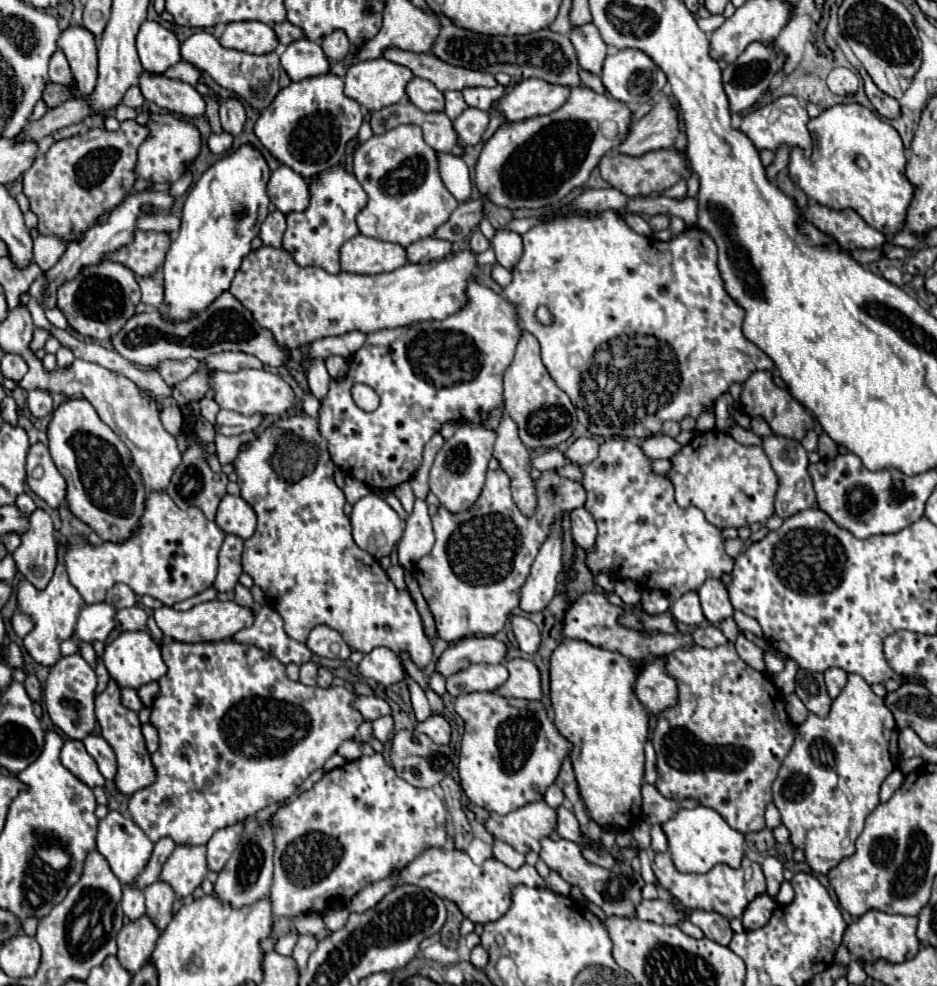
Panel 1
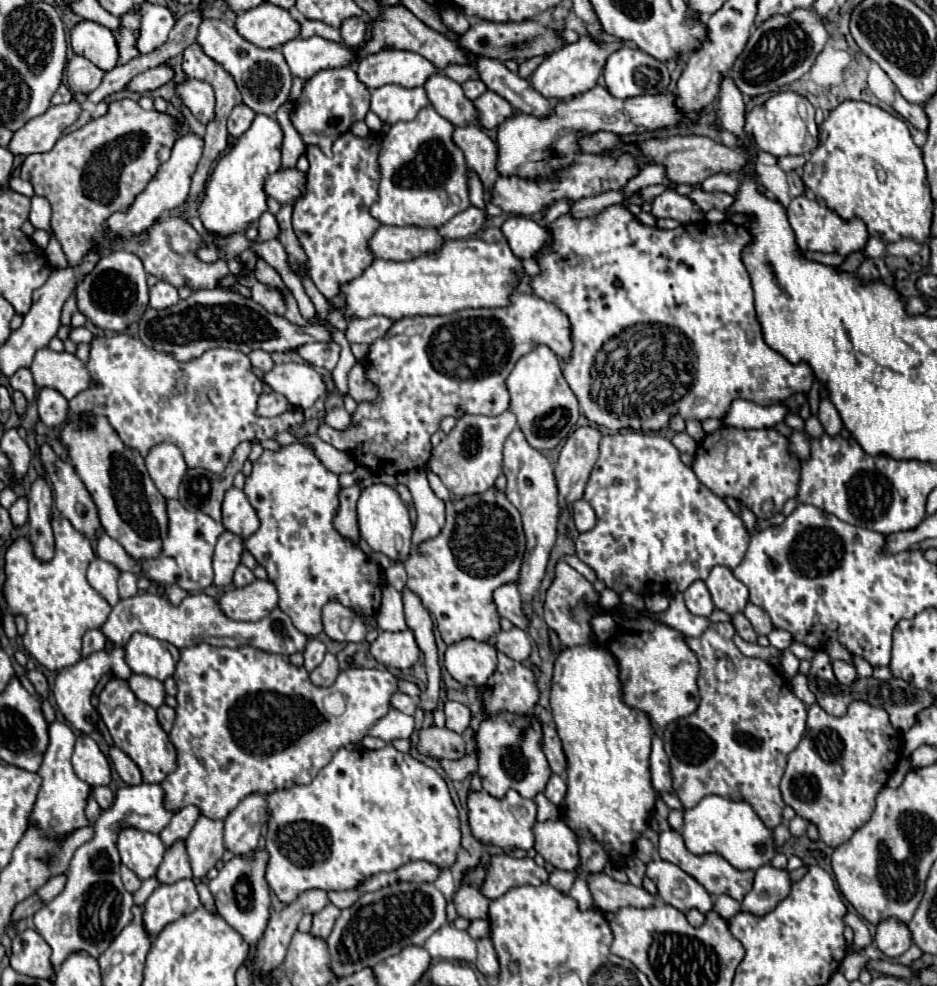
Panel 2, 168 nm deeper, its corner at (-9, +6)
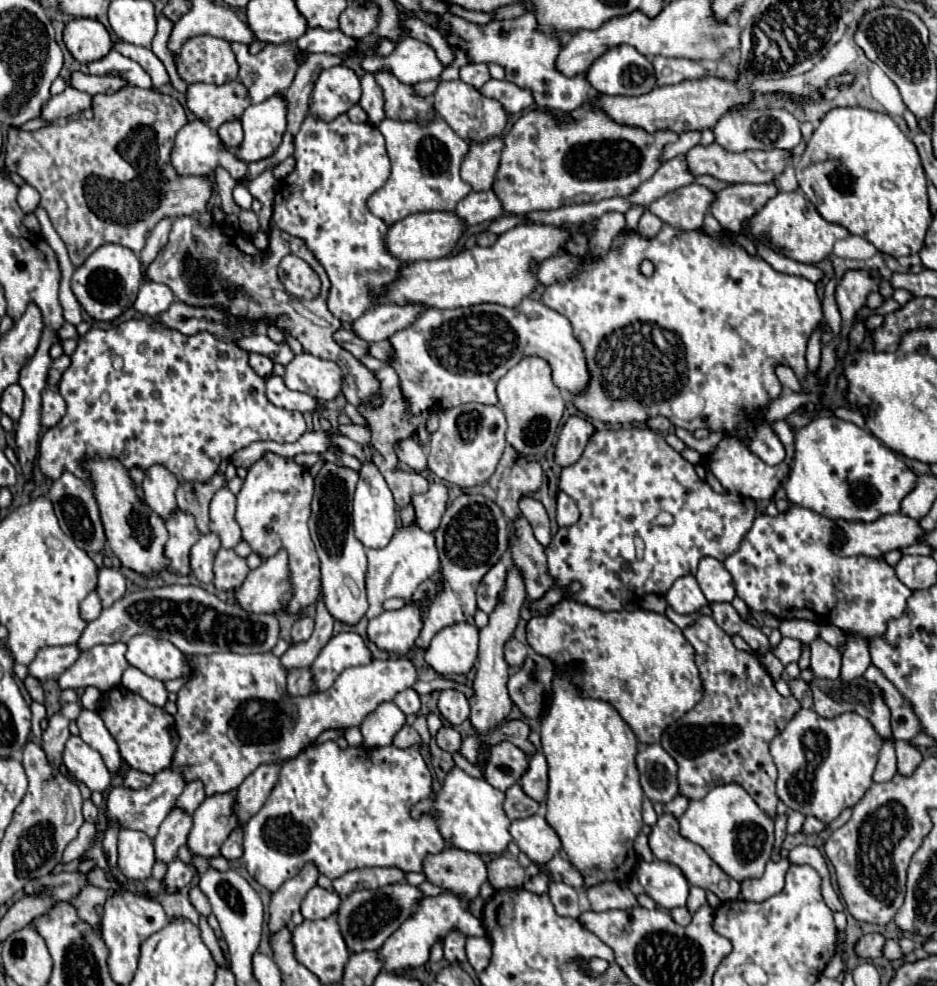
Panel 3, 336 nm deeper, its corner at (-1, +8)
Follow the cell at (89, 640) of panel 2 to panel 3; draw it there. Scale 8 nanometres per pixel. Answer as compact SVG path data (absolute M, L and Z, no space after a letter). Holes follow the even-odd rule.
M76 645L66 647L44 647L36 653L34 661L28 665L28 671L38 681L58 679L76 659L80 651Z

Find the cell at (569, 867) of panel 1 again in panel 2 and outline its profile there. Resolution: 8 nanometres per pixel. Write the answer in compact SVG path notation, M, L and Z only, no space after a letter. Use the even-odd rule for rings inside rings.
M544 821L534 825L536 845L534 849L562 871L576 871L580 867L578 855L578 835L566 821Z

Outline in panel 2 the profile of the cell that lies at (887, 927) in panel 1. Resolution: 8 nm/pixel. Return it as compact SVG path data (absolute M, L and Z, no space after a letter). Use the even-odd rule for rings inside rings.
M888 917L876 925L876 935L874 935L876 947L890 959L900 957L904 951L910 949L912 945L912 933L906 923L902 923L896 917Z

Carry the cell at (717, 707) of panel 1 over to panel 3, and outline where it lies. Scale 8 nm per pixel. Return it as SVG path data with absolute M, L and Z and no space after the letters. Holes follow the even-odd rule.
M700 615L694 625L688 625L684 629L684 637L692 643L696 649L696 665L700 669L700 677L704 683L704 697L702 701L688 711L682 719L678 719L674 725L670 725L662 733L662 747L674 757L678 763L678 783L680 793L688 799L702 799L714 785L724 785L730 781L738 781L750 797L758 803L760 809L770 813L770 817L776 815L778 795L776 795L776 765L770 757L768 745L770 741L786 727L786 723L798 713L800 705L796 697L782 697L774 689L774 681L766 667L760 663L756 653L740 651L732 645L732 639L728 633L724 633L712 617Z

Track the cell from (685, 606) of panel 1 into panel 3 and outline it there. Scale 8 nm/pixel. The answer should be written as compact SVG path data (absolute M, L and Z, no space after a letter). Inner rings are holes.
M692 575L674 581L670 591L666 593L666 601L676 613L696 613L700 607L708 605L702 589Z

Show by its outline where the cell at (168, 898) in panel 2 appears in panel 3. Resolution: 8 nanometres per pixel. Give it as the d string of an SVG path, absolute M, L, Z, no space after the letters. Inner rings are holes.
M174 859L168 863L168 873L164 877L164 885L168 891L174 891L178 887L190 884L195 875L196 867L192 863L184 863L180 859Z

